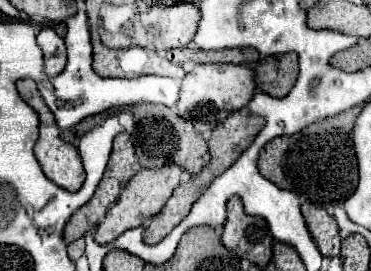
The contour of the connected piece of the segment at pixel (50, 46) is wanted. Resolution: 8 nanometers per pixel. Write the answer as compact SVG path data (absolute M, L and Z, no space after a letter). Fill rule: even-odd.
M42 28L36 34L36 40L38 40L38 46L44 52L44 72L46 72L46 76L50 76L50 78L58 76L66 66L64 40L52 28Z

